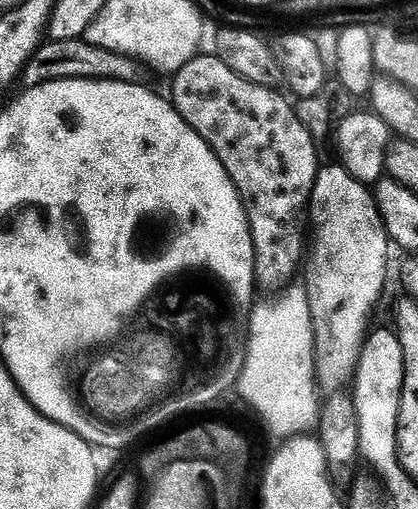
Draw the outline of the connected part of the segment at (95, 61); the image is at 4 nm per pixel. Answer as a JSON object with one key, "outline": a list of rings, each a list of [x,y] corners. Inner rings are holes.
{"outline":[[[85,37],[72,40],[46,40],[31,56],[22,71],[21,81],[26,81],[27,87],[59,82],[69,78],[92,78],[103,82],[123,82],[133,86],[141,86],[147,80],[147,67],[141,61],[129,54],[109,51],[108,48],[94,47],[86,42]]]}

